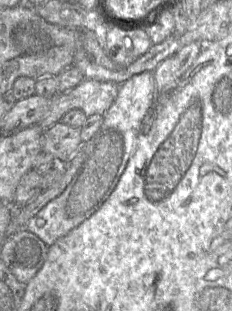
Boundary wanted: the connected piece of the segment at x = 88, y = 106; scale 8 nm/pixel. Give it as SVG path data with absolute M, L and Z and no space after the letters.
M84 79L68 92L55 94L51 98L48 112L38 124L46 130L72 109L82 110L87 117L103 115L114 103L119 85L110 81Z

